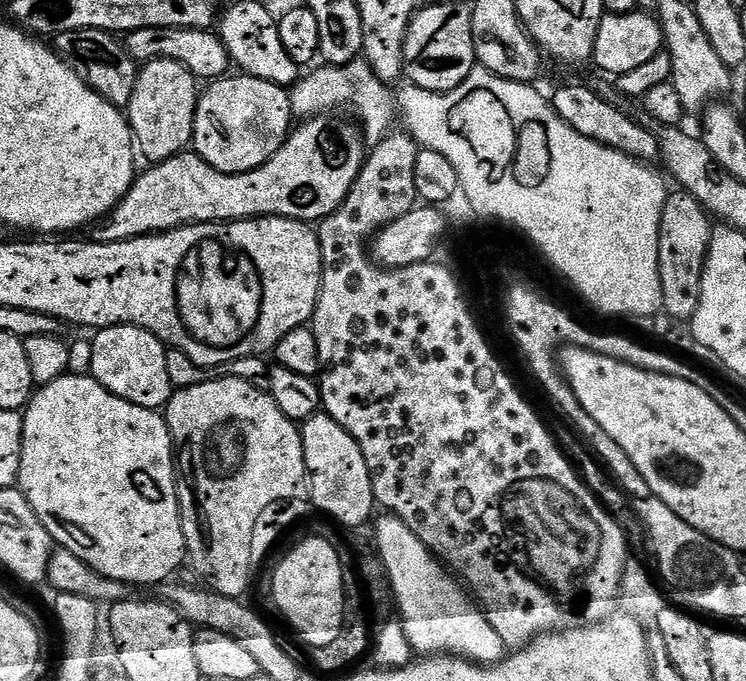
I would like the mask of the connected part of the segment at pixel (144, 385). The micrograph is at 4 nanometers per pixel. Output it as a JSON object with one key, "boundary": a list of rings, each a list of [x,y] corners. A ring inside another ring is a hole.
{"boundary":[[[115,324],[109,328],[101,328],[91,337],[92,341],[92,370],[91,375],[106,390],[110,390],[118,398],[126,402],[134,402],[134,406],[143,408],[163,409],[173,394],[170,373],[166,370],[166,354],[169,349],[156,337],[146,330],[133,324]]]}

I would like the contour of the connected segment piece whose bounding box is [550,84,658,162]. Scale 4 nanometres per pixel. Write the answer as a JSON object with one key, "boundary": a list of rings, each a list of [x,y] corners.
{"boundary":[[[564,84],[550,96],[550,103],[558,118],[562,118],[562,122],[578,130],[578,134],[619,152],[625,152],[627,156],[641,162],[657,159],[658,145],[655,135],[651,131],[648,133],[642,125],[635,124],[630,117],[623,116],[610,101],[603,100],[594,89],[587,88],[584,84]]]}

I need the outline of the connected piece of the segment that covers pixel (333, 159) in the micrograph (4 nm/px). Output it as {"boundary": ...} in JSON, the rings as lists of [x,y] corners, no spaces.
{"boundary":[[[332,114],[314,116],[293,127],[283,146],[262,166],[242,174],[226,174],[214,170],[195,151],[185,150],[174,158],[152,164],[133,180],[130,190],[107,216],[97,220],[87,229],[86,236],[94,244],[113,244],[133,240],[139,236],[151,236],[168,232],[186,224],[219,224],[233,220],[251,220],[258,216],[285,216],[291,220],[319,222],[331,212],[336,212],[347,198],[352,183],[360,176],[360,167],[366,159],[366,147],[360,141],[360,132],[344,120],[335,120]]]}

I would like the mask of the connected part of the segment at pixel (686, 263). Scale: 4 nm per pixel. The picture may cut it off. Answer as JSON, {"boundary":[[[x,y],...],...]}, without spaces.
{"boundary":[[[676,190],[673,196],[672,193],[665,195],[658,242],[658,262],[663,311],[668,312],[676,322],[691,321],[692,315],[698,310],[704,263],[708,257],[713,231],[713,221],[690,193]]]}

